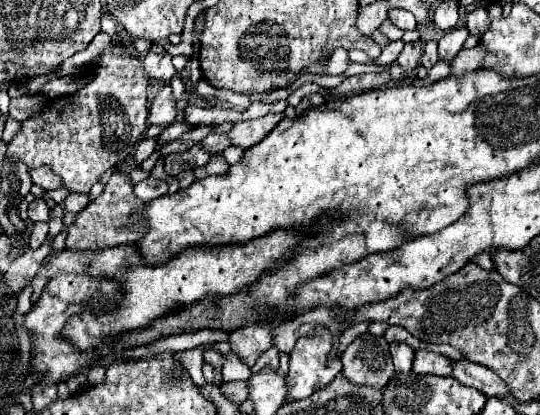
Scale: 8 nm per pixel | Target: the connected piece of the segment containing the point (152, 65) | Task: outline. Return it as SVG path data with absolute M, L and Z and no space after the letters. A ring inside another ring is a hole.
M149 52L143 60L143 66L145 66L145 76L149 80L149 84L153 82L169 82L175 68L171 64L171 54L155 54L155 52Z

